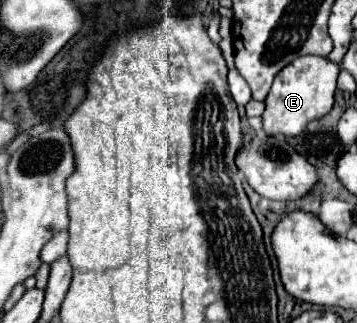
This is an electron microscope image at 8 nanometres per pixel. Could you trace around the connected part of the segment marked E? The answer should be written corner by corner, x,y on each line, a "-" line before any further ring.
303,56
285,66
273,80
273,86
265,98
265,112
261,116
267,136
297,138
305,132
307,124
323,118
333,108
333,94
337,88
339,66
323,56

